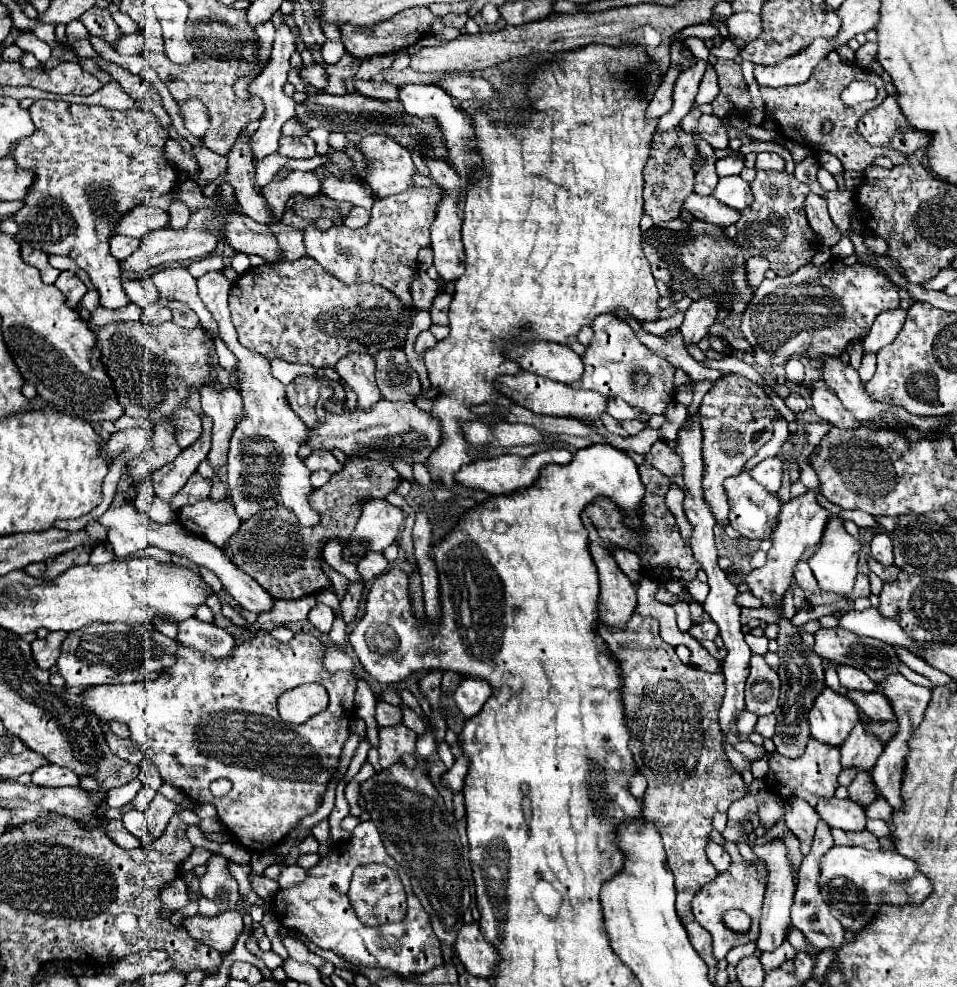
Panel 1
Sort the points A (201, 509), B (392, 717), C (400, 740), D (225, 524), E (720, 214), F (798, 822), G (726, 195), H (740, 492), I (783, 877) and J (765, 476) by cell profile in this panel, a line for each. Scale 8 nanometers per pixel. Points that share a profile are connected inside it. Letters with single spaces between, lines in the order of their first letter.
A D
B
C
E
F
G
H
I
J

